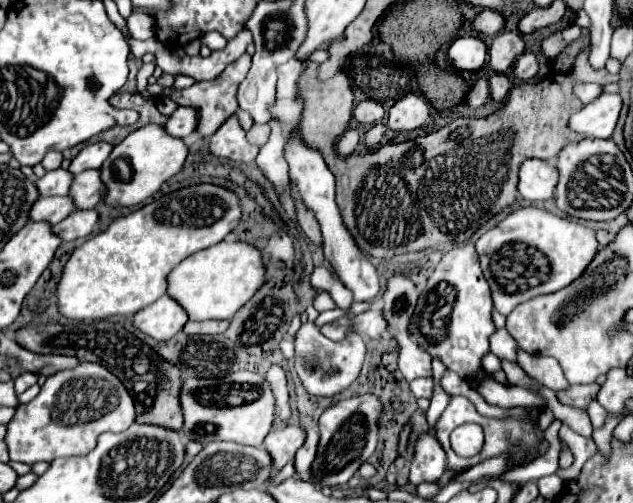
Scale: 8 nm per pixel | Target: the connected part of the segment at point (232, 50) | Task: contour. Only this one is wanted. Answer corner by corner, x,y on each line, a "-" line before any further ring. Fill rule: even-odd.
241,30
235,38
227,40
227,46
223,50
213,50
211,56
175,56
165,44
161,44
155,36
149,40
129,40
129,48
135,58
141,58
143,54
151,52
157,58
157,66
163,72
171,72
173,76
177,74
187,74
195,78
197,82
201,80
213,80
217,78
227,64
235,62
241,54
245,54
247,44
251,42
251,32

